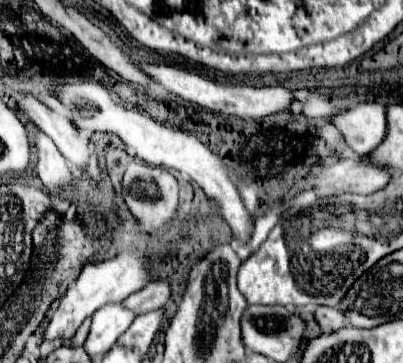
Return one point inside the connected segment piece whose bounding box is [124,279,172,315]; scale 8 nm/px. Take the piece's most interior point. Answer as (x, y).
(153, 296)

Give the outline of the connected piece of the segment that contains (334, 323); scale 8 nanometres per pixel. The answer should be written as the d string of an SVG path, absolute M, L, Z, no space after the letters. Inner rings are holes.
M318 307L316 309L316 321L320 323L324 333L336 333L342 327L346 327L346 317L342 317L342 311L332 307Z

